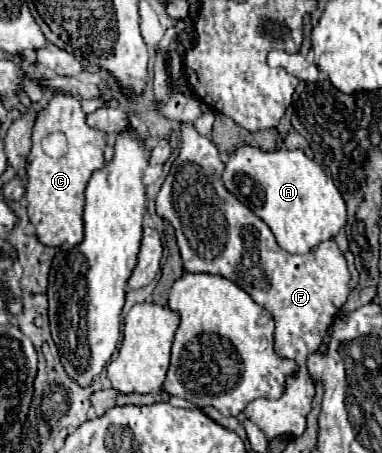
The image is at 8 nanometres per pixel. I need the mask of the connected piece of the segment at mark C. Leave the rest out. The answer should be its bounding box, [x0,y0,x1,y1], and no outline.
[27,94,105,246]

